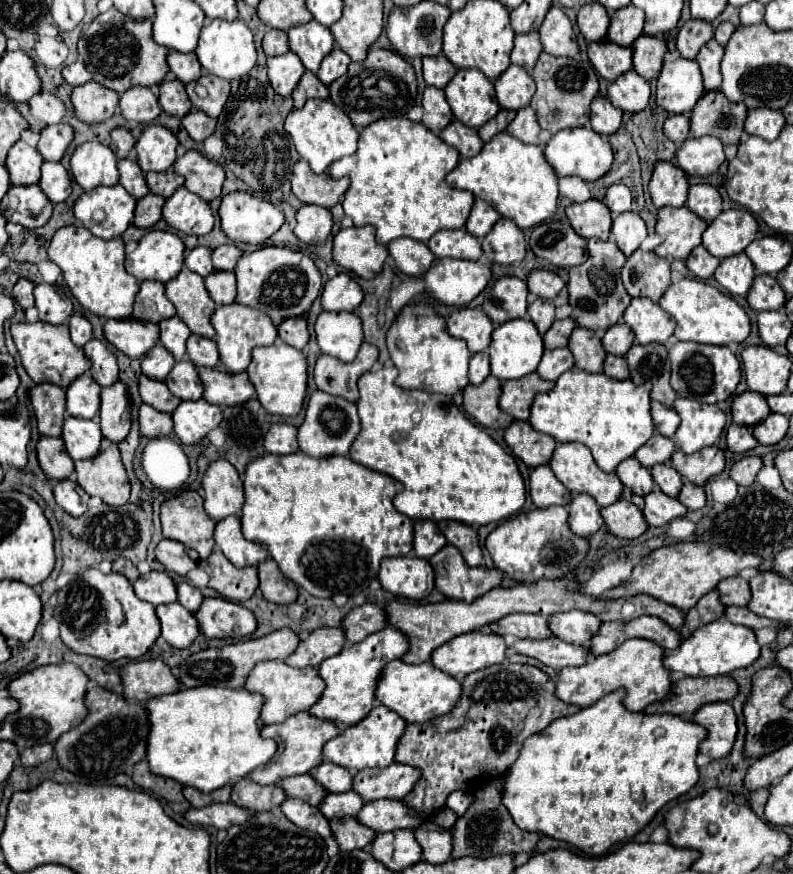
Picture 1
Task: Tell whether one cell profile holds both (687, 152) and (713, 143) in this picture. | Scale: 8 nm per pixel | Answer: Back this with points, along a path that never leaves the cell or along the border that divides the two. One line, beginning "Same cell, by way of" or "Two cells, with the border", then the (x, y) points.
Same cell, by way of (700, 150)

